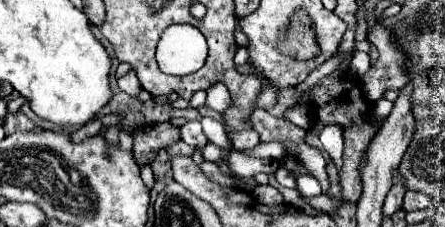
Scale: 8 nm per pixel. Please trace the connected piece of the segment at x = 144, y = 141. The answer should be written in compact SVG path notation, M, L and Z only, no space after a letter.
M160 123L152 129L146 129L142 133L134 135L134 159L136 163L150 165L160 149L166 149L180 141L180 127L172 123Z

